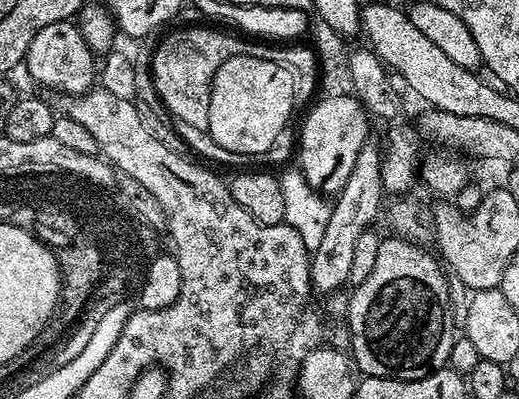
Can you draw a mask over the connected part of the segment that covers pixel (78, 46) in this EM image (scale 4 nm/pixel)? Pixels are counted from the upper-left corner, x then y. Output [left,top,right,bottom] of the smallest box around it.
[26,20,97,95]

